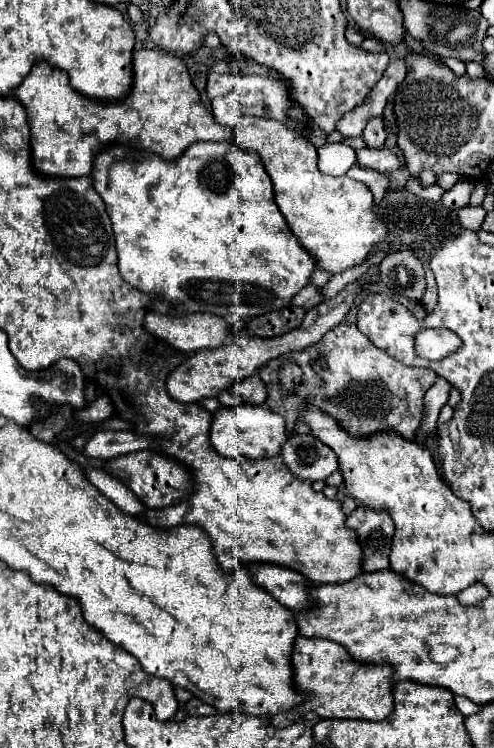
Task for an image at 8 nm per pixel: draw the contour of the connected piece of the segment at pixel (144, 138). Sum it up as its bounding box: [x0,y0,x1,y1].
[14,49,232,177]

